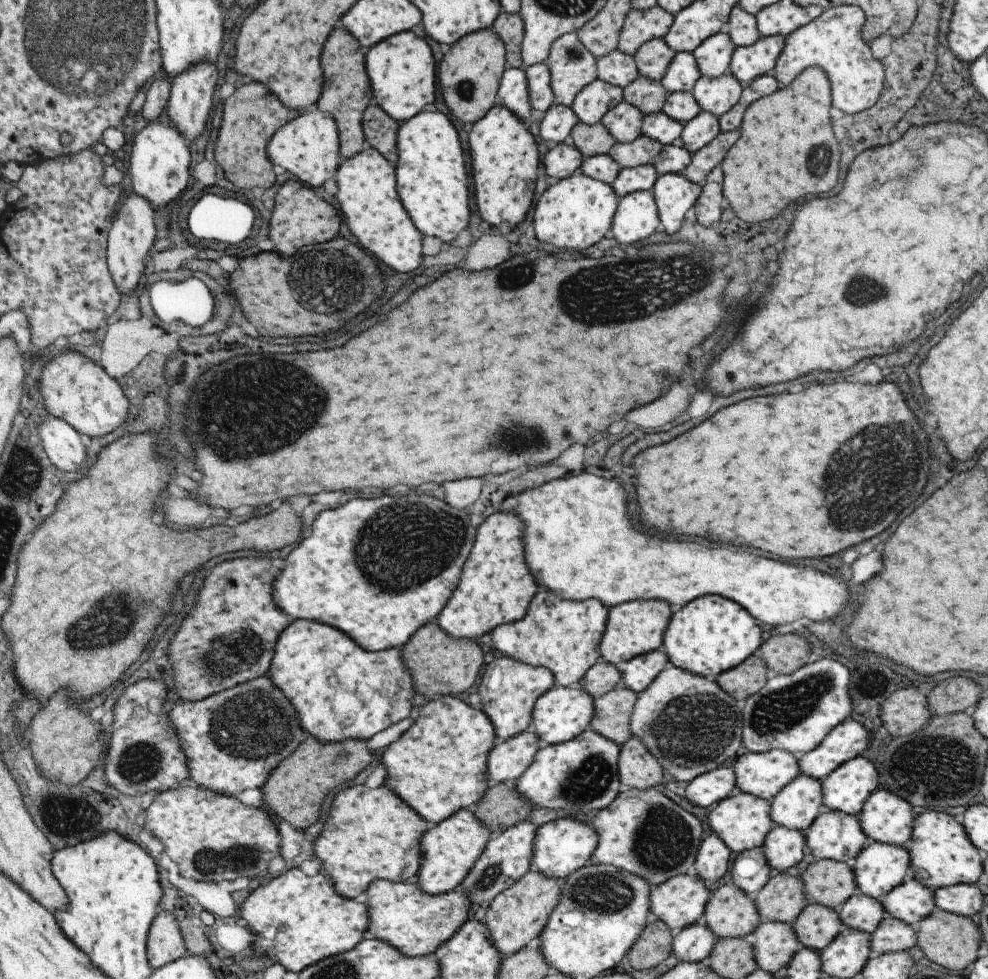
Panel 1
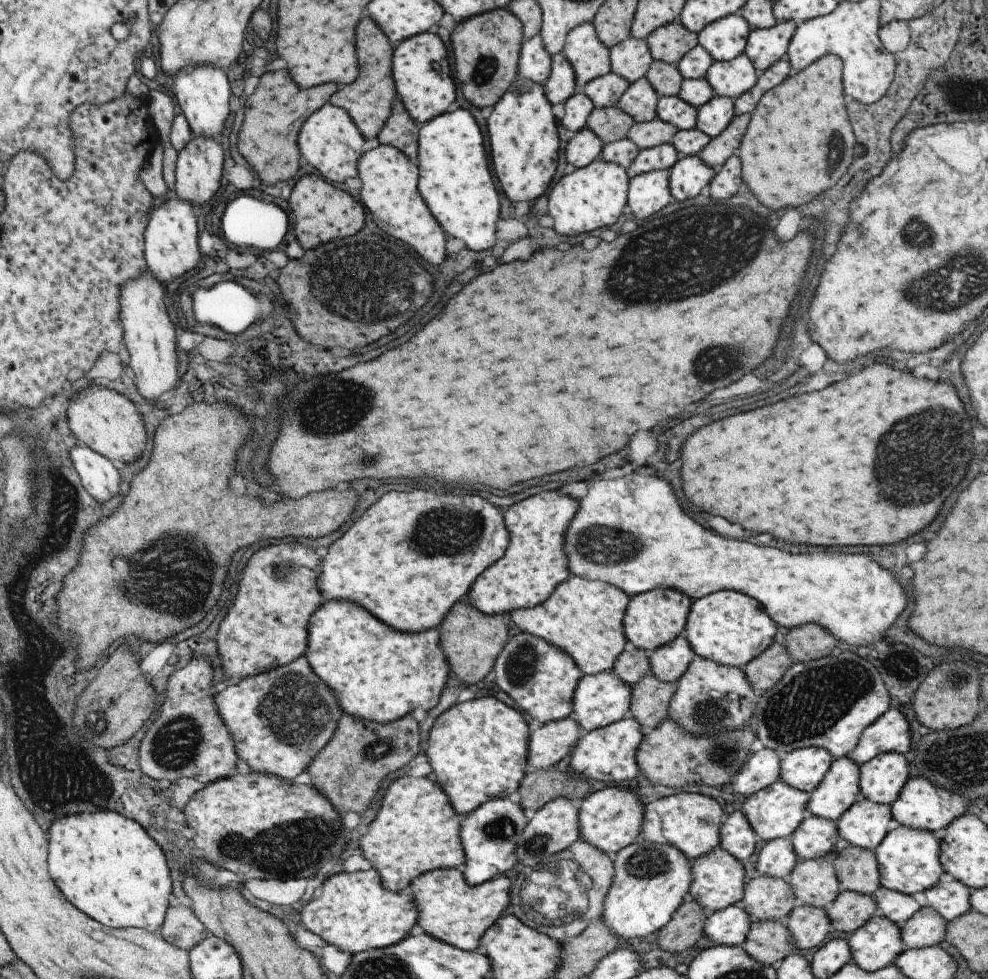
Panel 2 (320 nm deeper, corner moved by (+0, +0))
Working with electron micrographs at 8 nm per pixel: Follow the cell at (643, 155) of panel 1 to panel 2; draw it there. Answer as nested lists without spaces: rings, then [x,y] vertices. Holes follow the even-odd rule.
[[[655,118],[642,123],[633,123],[627,131],[626,138],[631,139],[639,148],[648,149],[661,143],[669,143],[678,130],[669,123]]]

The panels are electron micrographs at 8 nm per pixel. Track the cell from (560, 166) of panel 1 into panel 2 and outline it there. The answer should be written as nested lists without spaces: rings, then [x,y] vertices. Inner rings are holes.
[[[579,129],[567,142],[564,151],[566,162],[575,169],[587,166],[599,158],[602,146],[602,140],[592,130]]]

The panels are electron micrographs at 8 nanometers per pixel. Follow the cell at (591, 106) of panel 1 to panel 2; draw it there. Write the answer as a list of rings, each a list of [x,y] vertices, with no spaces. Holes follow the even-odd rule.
[[[609,72],[585,83],[580,92],[593,103],[594,108],[610,107],[617,105],[617,101],[629,85],[621,76]]]

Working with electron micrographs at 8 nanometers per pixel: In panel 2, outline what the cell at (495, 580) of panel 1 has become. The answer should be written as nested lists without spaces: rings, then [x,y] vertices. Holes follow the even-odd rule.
[[[539,492],[505,508],[503,522],[509,533],[504,555],[490,564],[468,590],[468,599],[486,615],[509,613],[541,604],[571,574],[566,568],[564,536],[577,512],[577,500],[556,492]]]

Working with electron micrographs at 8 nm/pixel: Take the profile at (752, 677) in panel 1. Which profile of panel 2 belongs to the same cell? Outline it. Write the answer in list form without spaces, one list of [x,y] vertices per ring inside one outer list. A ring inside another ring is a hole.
[[[772,641],[760,655],[749,661],[741,670],[752,690],[766,691],[783,676],[792,663],[784,644]]]

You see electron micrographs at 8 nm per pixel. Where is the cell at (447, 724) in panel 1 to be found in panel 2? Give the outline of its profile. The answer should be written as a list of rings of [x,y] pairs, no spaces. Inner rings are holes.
[[[476,697],[456,703],[437,717],[429,730],[429,738],[427,738],[429,746],[425,755],[431,766],[432,780],[449,797],[454,811],[459,815],[467,816],[484,802],[503,798],[518,790],[519,783],[527,772],[526,752],[529,733],[523,716],[495,697]]]

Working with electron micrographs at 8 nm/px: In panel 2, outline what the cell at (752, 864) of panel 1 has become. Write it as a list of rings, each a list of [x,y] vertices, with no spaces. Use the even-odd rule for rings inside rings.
[[[788,837],[771,839],[757,856],[756,870],[760,875],[786,879],[796,865],[797,858]]]

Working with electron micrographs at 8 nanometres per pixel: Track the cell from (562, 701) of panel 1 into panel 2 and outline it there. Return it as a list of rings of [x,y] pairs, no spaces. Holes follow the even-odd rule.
[[[611,670],[601,671],[594,675],[583,675],[578,680],[572,696],[571,717],[577,721],[582,734],[603,728],[628,715],[631,691],[631,685],[623,682]]]

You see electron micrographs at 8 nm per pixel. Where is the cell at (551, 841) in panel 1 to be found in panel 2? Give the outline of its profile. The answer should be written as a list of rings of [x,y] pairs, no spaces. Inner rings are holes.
[[[604,787],[584,797],[578,808],[579,840],[589,843],[598,851],[612,856],[629,843],[639,840],[642,832],[644,804],[638,794],[629,787]]]

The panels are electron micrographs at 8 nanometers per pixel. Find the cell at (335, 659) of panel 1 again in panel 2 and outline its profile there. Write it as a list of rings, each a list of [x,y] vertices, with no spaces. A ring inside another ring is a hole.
[[[341,599],[323,602],[309,617],[306,652],[303,655],[310,669],[335,695],[343,713],[381,724],[405,717],[415,708],[433,708],[450,672],[447,659],[442,654],[437,628],[420,633],[395,631],[357,603]]]

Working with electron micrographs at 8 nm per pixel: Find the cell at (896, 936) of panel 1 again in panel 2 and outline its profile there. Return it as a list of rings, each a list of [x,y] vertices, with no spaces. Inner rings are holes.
[[[921,907],[899,928],[902,943],[907,949],[937,945],[944,940],[946,924],[933,908]]]

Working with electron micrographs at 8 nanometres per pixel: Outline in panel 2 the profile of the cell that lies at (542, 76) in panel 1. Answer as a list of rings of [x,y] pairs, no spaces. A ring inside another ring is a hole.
[[[562,52],[550,56],[550,73],[543,84],[544,93],[550,104],[565,102],[574,92],[576,78]]]

